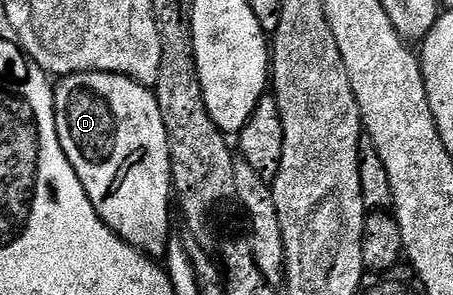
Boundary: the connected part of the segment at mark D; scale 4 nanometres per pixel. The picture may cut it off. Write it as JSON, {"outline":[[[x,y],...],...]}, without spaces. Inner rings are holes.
{"outline":[[[80,71],[78,75],[64,76],[56,84],[53,108],[63,153],[67,153],[67,161],[71,161],[95,213],[99,213],[99,217],[120,239],[138,247],[144,255],[164,256],[171,238],[169,195],[173,174],[167,129],[163,125],[163,113],[159,113],[156,94],[125,75],[110,71]]]}

